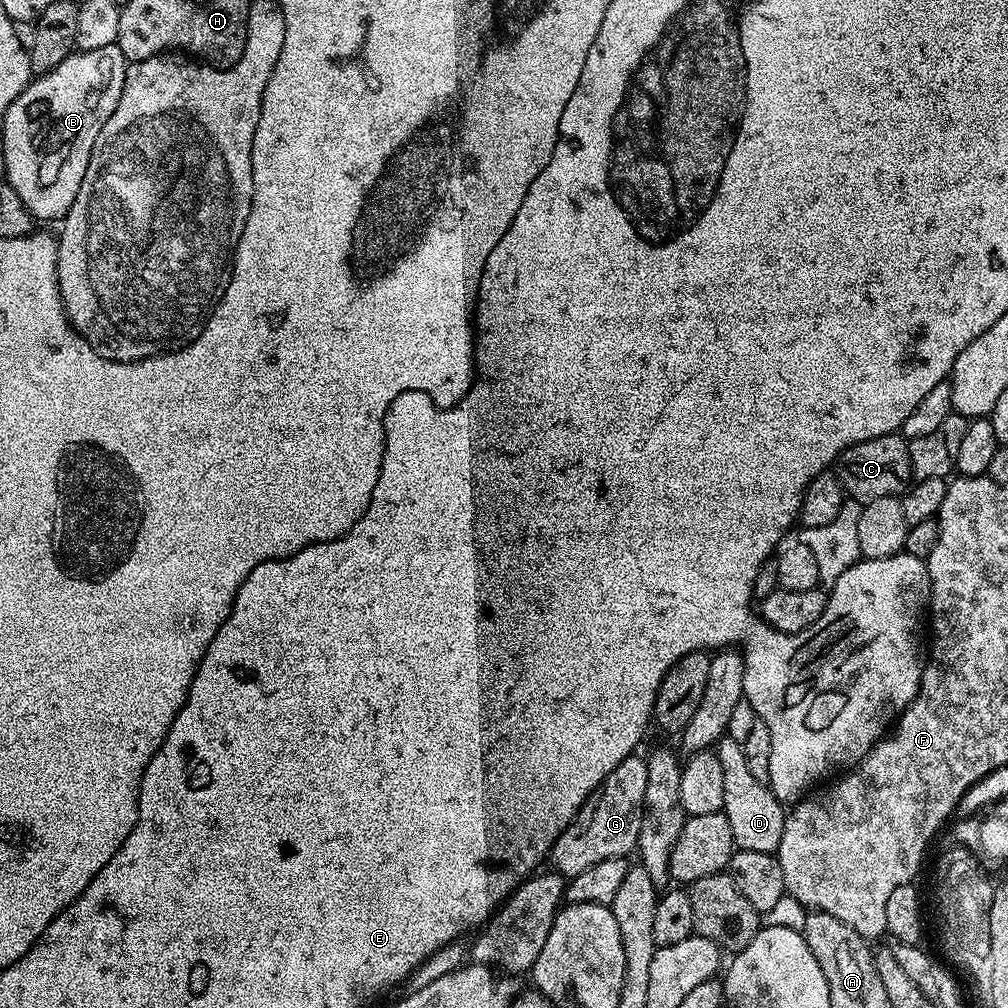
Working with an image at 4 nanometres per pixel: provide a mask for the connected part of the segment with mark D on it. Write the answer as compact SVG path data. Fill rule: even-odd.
M725 735L715 745L718 762L722 762L722 794L724 795L724 817L730 822L732 843L739 850L762 850L775 853L782 842L782 830L786 815L785 805L775 796L765 781L750 774L743 744Z

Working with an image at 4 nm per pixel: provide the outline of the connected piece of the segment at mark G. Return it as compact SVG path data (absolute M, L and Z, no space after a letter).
M640 754L627 756L604 779L590 807L588 817L584 821L573 823L552 843L550 864L555 871L565 878L582 874L594 862L602 862L604 858L615 856L627 857L628 851L636 848L636 843L642 830L642 814L644 813L644 799L646 798L646 770L645 757Z

